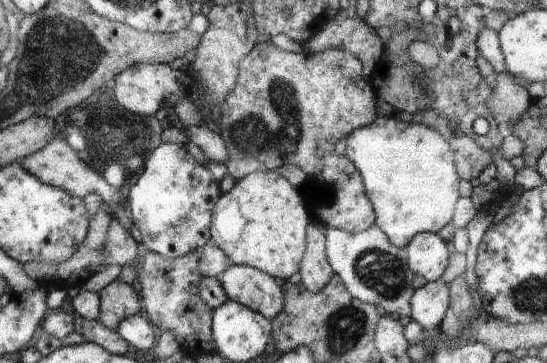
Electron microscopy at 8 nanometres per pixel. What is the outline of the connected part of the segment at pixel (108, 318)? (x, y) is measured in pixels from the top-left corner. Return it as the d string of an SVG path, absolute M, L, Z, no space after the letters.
M116 280L99 293L100 315L98 321L115 330L127 317L140 314L141 298L132 284Z

